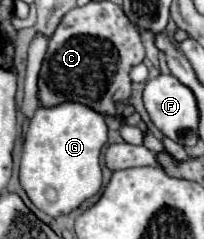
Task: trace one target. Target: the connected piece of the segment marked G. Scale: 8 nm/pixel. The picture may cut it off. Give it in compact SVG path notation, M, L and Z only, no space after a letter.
M60 103L60 107L38 107L28 125L22 161L20 185L30 201L50 217L74 211L88 197L94 197L102 187L100 151L108 141L104 115L84 107L82 103Z

